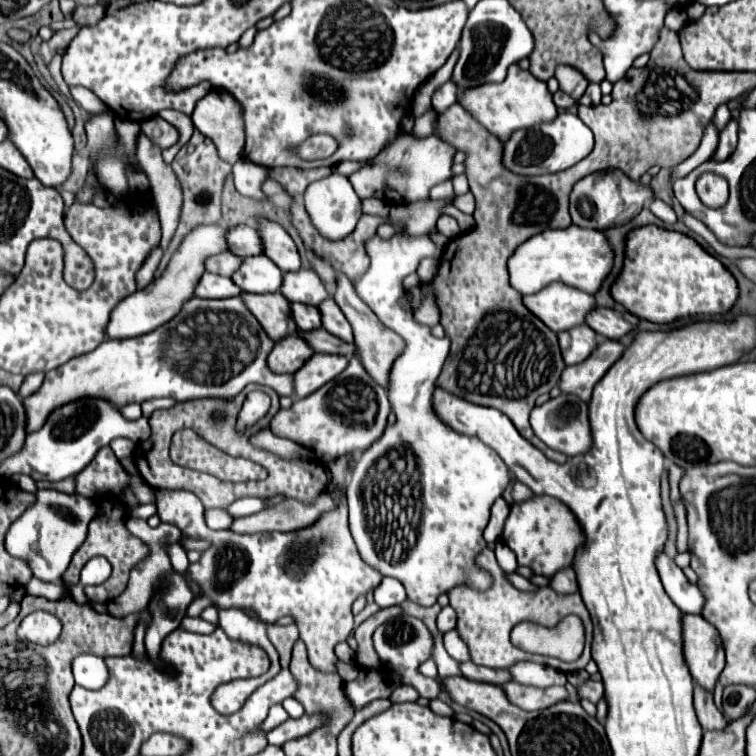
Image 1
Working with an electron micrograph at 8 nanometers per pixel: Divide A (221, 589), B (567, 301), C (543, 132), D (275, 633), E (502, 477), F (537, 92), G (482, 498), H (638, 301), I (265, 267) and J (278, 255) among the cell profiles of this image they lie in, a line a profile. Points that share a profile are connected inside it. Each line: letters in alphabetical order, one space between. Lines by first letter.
A
B
C
D
E G
F
H
I
J

